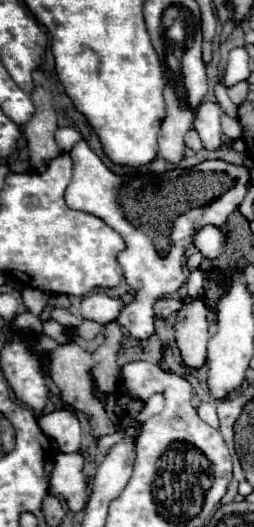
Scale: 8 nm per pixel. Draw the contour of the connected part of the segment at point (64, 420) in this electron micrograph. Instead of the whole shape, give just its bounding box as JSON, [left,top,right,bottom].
[39,408,81,452]

